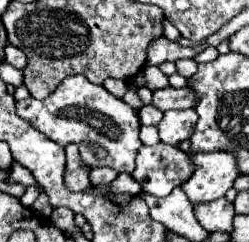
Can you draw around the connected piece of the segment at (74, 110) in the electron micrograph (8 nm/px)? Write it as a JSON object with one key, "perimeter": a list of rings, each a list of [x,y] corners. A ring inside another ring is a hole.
{"perimeter":[[[84,75],[66,77],[54,93],[50,93],[44,101],[36,101],[34,97],[26,97],[24,101],[16,101],[16,113],[28,121],[34,129],[42,131],[54,143],[66,147],[68,143],[80,145],[80,155],[86,167],[112,167],[118,173],[132,173],[136,153],[140,149],[140,123],[136,119],[136,111],[124,103],[122,99],[110,95],[102,85],[90,83]],[[84,143],[102,145],[110,155],[106,159],[96,159],[94,153]]]}

